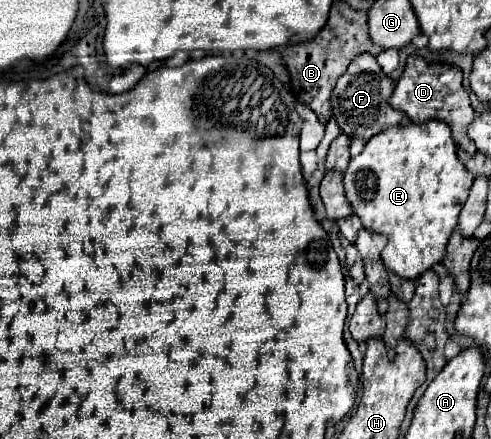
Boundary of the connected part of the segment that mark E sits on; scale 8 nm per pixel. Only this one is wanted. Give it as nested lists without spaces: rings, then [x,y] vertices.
[[[429,120],[425,124],[391,126],[371,138],[363,152],[351,158],[347,170],[343,172],[343,186],[347,200],[363,222],[363,228],[371,232],[385,234],[389,238],[381,252],[381,260],[387,270],[401,278],[417,278],[445,258],[445,246],[451,232],[457,226],[457,216],[469,196],[473,176],[457,158],[457,146],[451,136],[451,128],[441,120]]]

